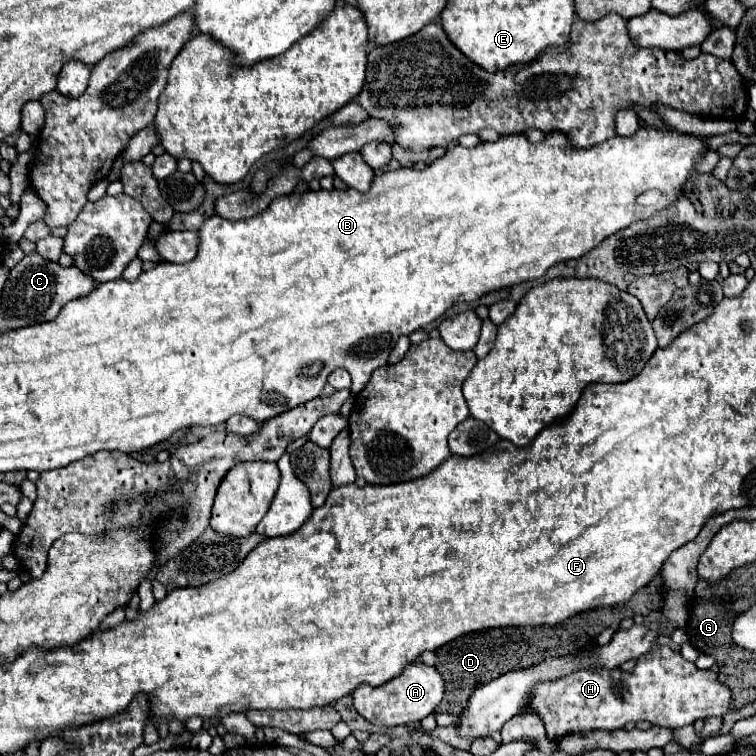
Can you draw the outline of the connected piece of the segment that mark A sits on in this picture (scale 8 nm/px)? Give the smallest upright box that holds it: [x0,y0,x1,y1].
[352,662,444,726]

